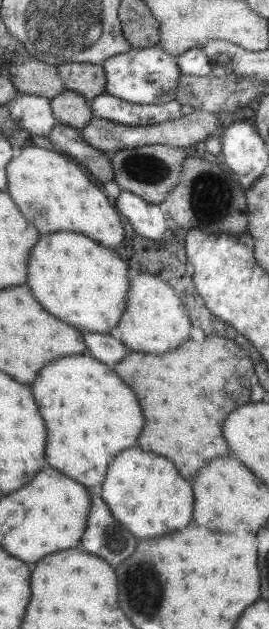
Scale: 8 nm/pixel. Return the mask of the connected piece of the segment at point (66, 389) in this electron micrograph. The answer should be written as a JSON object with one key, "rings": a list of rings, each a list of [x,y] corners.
{"rings":[[[88,353],[54,359],[46,367],[40,367],[29,388],[46,428],[46,465],[87,489],[98,488],[114,455],[136,445],[136,437],[140,435],[144,420],[134,393],[106,365],[92,359]]]}

